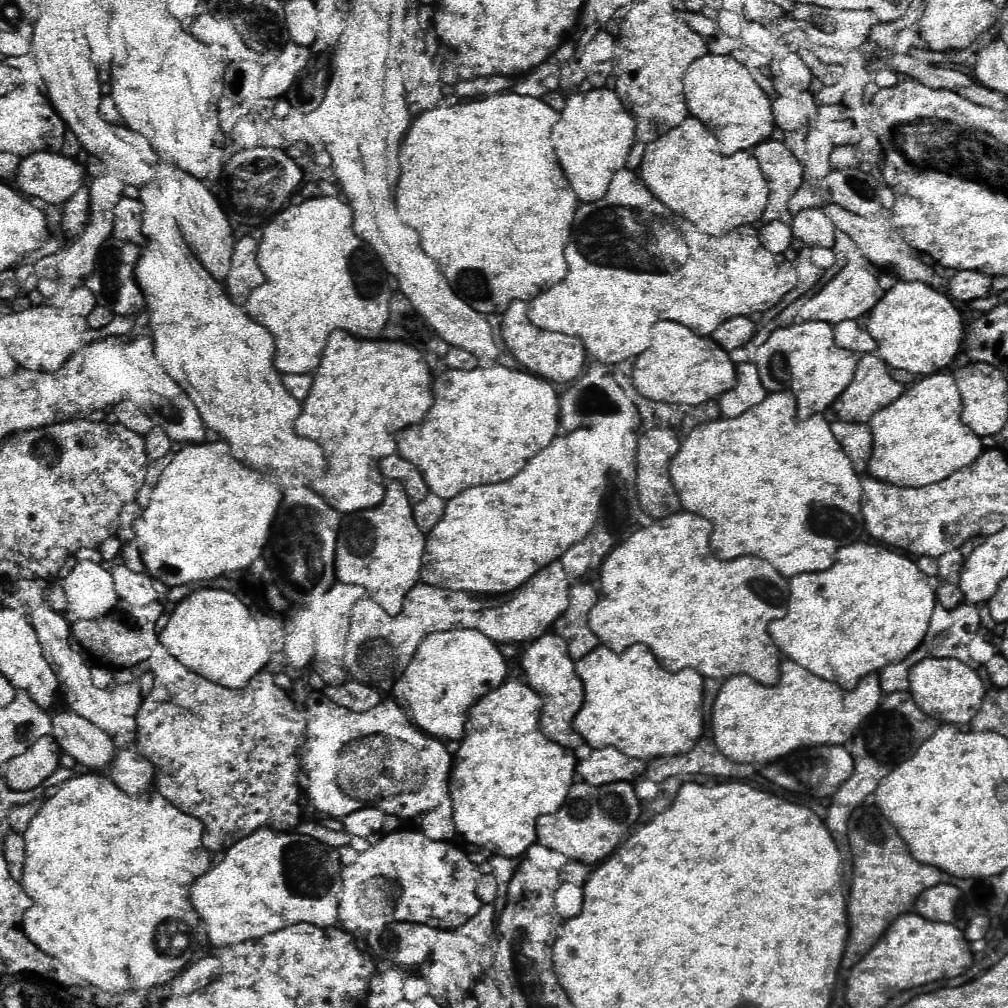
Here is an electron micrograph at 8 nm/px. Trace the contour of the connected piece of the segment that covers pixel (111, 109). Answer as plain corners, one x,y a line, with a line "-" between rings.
104,97
102,105
100,105
100,113
102,113
102,117
104,117
106,121
110,121
110,123
122,123
120,113
116,111
116,105
114,105
114,99
112,99
112,97

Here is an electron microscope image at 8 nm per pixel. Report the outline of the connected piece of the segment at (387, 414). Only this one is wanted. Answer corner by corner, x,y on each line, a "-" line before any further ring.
342,329
332,331
322,353
322,363
314,373
314,385
302,403
300,417
296,419
296,433
320,443
326,457
324,475
310,481
310,487
322,495
330,507
342,513
380,505
384,499
384,484
382,475
378,473
378,461
396,453
394,433
410,425
420,425
432,403
430,373
424,355
418,349
402,341
354,339

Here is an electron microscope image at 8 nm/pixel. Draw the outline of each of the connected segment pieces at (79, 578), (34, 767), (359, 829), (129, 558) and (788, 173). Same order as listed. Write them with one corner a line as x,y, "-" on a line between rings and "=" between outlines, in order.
78,561
64,579
68,611
78,619
94,619
118,601
112,575
94,561
=
50,735
40,737
24,755
8,761
6,785
12,791
28,791
40,785
58,767
60,747
=
364,807
360,811
354,811
342,819
342,825
346,831
354,837
368,837
370,833
376,833
384,827
386,815
376,807
=
130,541
130,543
124,545
122,557
124,557
126,565
128,565
132,571
142,571
142,563
140,563
140,557
138,557
138,547
136,547
134,541
=
772,139
758,143
752,153
758,159
760,171
768,183
768,207
762,215
762,223
780,219
790,225
792,215
788,211
788,201
804,183
802,163
784,143

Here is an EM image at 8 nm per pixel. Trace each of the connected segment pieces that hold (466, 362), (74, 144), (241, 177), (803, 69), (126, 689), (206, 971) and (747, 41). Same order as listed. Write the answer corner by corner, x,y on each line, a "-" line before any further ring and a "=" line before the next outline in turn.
450,347
448,355
444,359
446,359
448,367
458,367
458,369
472,369
478,365
478,359
460,347
=
66,131
66,143
64,143
64,147
62,147
62,155
64,157
70,157
70,159
74,159
76,155
78,155
78,151
80,151
80,145
78,145
78,141
76,141
76,135
72,133
72,131
=
242,149
232,155
232,159
224,165
220,173
218,199
226,217
232,223
246,227
266,227
268,219
274,219
274,215
284,209
292,193
300,187
302,179
304,171
284,149
=
794,53
786,55
782,61
772,61
772,73
774,77
784,79
786,85
792,85
796,89
808,89
812,81
810,69
=
136,681
126,683
126,685
118,685
112,691
112,709
118,715
136,717
136,713
140,709
140,687
=
204,957
194,963
190,963
180,977
172,985
172,993
186,995
196,989
208,987
208,983
216,981
220,977
220,961
216,957
=
748,21
740,33
742,41
746,47
754,49
754,51
760,51
762,55
768,55
772,57
772,51
776,47
776,39
770,35
768,27
766,25
760,25
760,23
754,23
754,21

